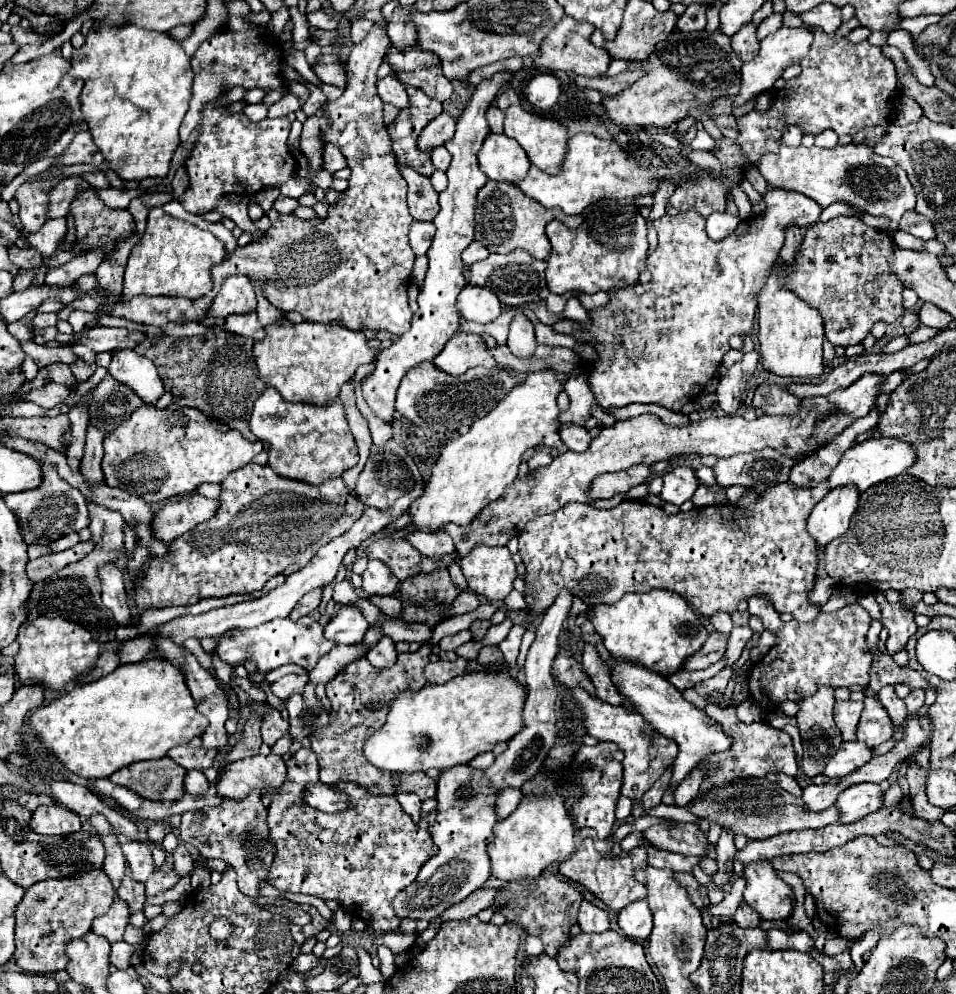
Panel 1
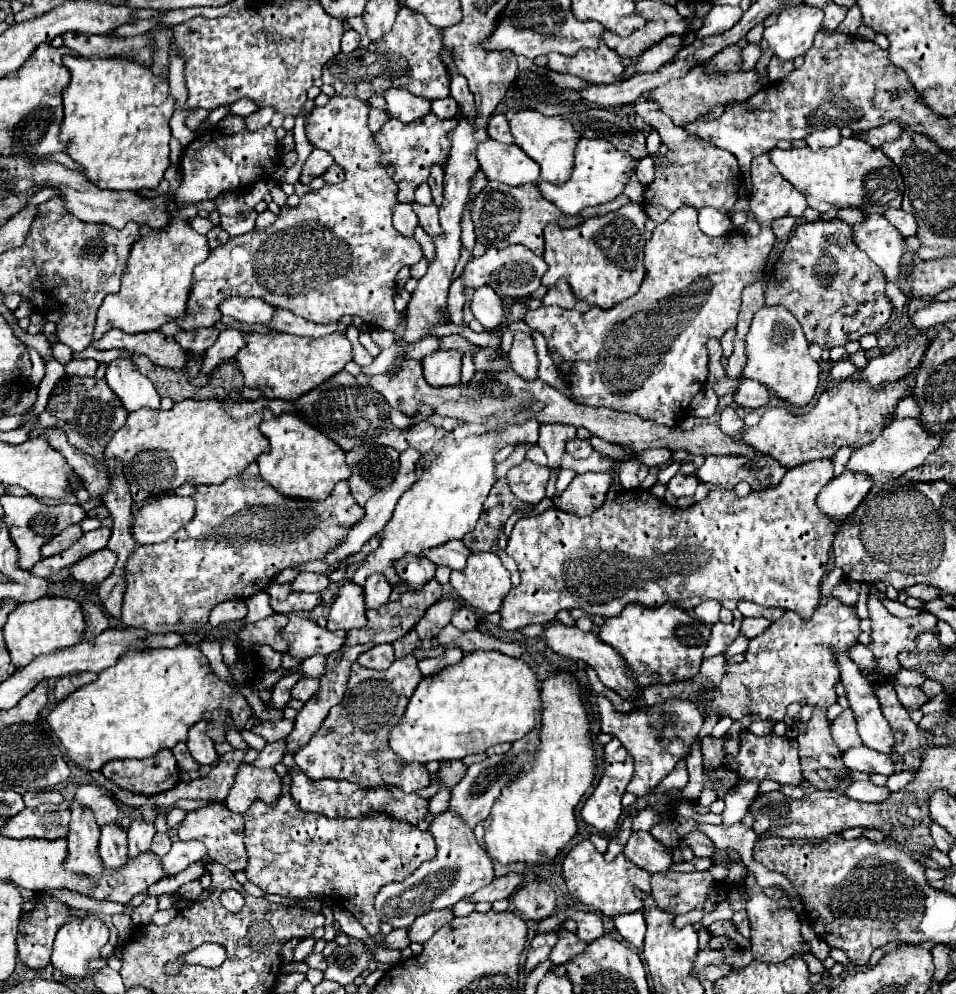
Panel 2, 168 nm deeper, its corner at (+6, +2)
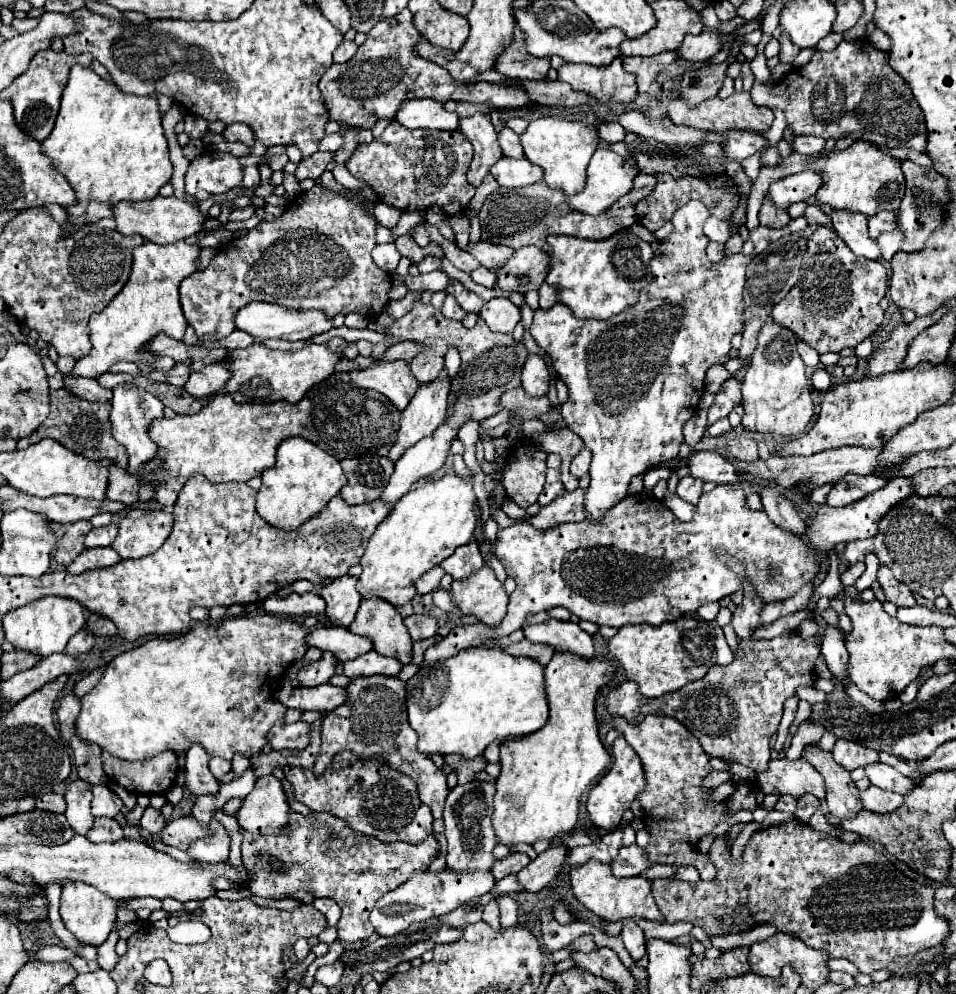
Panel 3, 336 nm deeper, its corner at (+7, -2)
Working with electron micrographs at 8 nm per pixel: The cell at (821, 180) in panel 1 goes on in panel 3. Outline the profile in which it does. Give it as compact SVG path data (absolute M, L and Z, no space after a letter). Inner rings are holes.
M854 141L854 145L850 145L844 151L834 151L828 153L826 157L812 157L806 163L802 163L800 169L812 169L820 173L822 185L816 193L816 201L822 205L828 203L832 209L838 211L864 213L868 217L880 211L896 213L906 191L906 181L900 171L900 161L882 153L880 149L876 149L876 145L868 141Z

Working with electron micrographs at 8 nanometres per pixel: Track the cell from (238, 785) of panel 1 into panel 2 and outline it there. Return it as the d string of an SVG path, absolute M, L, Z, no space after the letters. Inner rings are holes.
M241 765L225 805L229 811L243 815L253 801L261 799L267 805L275 805L279 795L281 777L273 769L255 769L253 765Z

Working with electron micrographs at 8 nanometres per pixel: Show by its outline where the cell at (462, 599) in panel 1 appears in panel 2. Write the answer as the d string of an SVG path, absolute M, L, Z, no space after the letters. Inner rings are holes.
M441 599L435 605L431 605L425 615L415 623L413 631L417 631L421 641L431 641L449 621L455 609L459 609L461 605L451 601L451 599Z

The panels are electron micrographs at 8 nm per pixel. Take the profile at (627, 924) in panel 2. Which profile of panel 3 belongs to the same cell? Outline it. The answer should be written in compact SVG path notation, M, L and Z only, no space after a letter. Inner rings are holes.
M632 919L624 923L620 935L622 935L624 947L628 949L628 953L630 953L632 959L642 959L642 957L646 955L646 947L644 947L644 943L646 943L644 931L642 931Z

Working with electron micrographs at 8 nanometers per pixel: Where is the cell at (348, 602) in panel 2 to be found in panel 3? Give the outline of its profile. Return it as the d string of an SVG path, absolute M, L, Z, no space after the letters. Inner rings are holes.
M344 575L320 589L320 595L328 605L326 615L332 623L350 627L350 623L354 621L358 605L362 601L362 595L356 591L356 581L356 577Z

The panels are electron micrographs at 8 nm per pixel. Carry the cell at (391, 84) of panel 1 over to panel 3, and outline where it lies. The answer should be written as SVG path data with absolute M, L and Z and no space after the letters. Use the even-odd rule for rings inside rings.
M430 99L404 101L396 113L396 121L406 129L458 129L458 115L448 113L442 103Z

